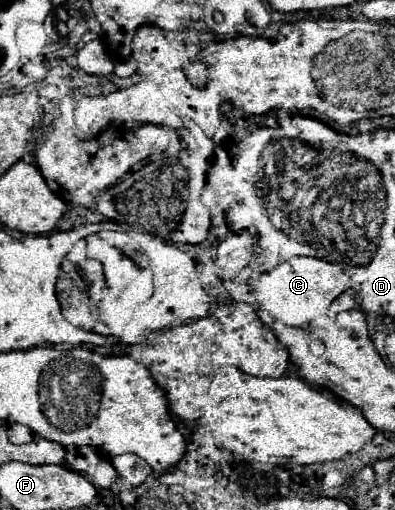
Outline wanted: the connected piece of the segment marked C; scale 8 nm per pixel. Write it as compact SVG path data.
M302 255L280 263L276 269L260 273L260 277L252 281L252 291L256 293L258 305L268 311L276 321L290 327L302 327L324 313L330 307L332 299L346 291L346 283L348 273L340 271L336 265Z

